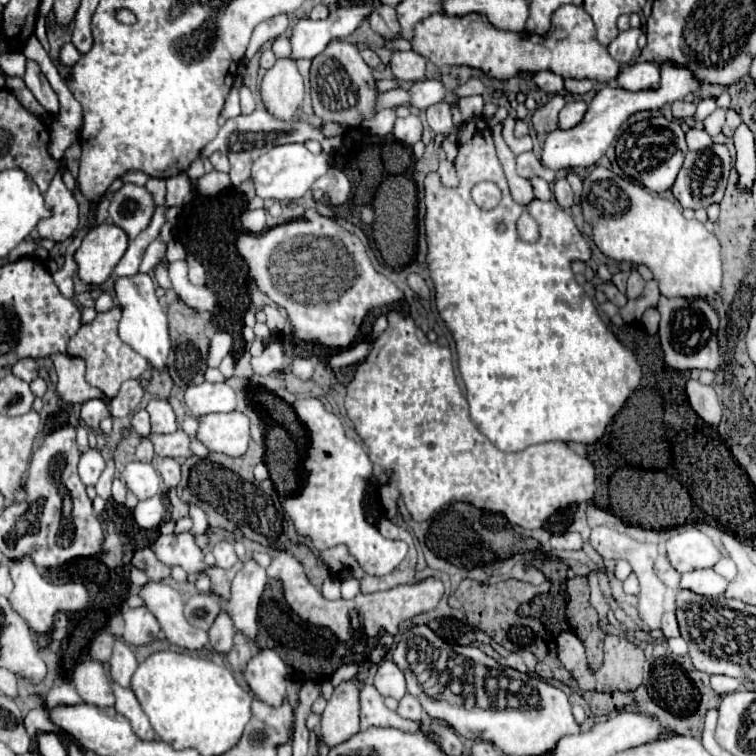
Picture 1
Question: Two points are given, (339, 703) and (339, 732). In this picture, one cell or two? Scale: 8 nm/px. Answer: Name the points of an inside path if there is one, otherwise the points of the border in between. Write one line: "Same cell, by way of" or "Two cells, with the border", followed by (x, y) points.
Same cell, by way of (340, 718)

